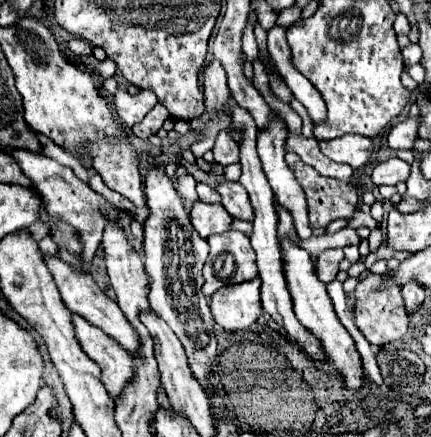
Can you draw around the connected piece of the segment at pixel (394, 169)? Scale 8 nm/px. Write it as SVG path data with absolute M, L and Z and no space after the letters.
M391 158L391 160L381 162L381 164L377 164L377 166L373 168L373 172L371 172L371 182L373 182L375 186L383 186L383 184L395 186L397 182L409 178L409 170L411 170L411 168L409 168L407 162L403 162L403 160L399 160L399 158Z

